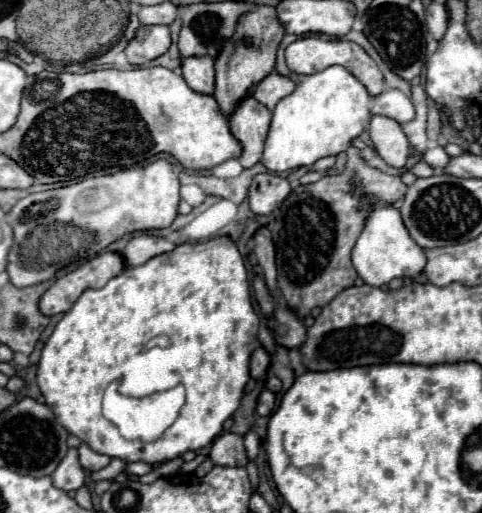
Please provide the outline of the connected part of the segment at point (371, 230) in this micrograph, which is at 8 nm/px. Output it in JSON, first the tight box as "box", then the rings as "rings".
{"box":[353,198,427,286],"rings":[[[373,198],[373,210],[367,216],[365,228],[353,248],[353,266],[357,270],[357,274],[363,278],[365,284],[369,286],[385,286],[389,284],[393,278],[411,278],[415,280],[417,276],[423,274],[423,268],[427,264],[425,252],[421,250],[421,246],[417,246],[413,242],[413,238],[409,238],[409,232],[405,230],[403,222],[401,222],[401,214],[399,210],[395,210],[393,206],[385,206],[381,202],[377,202]]]}

